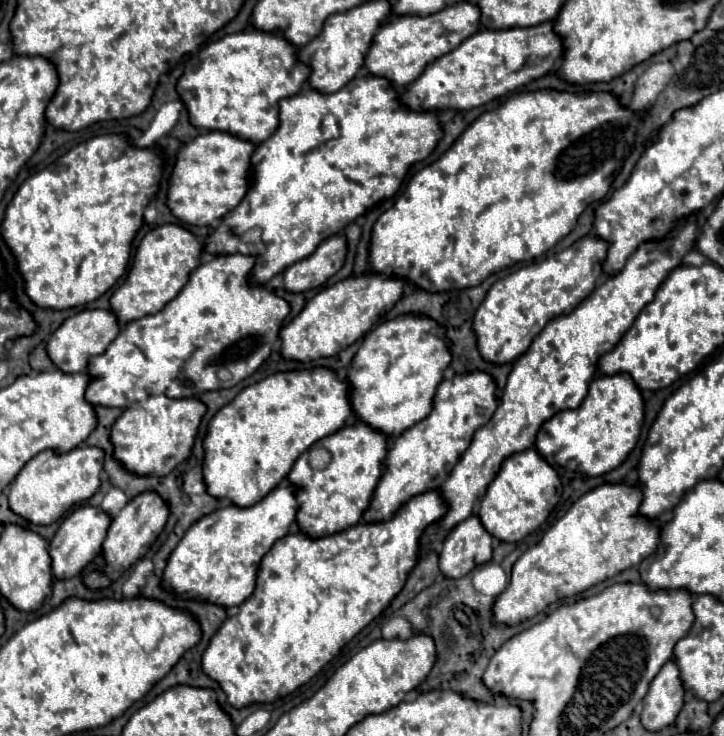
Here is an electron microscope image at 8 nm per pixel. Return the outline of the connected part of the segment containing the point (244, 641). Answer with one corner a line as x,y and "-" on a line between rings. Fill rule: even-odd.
427,491
423,495
413,497
409,503
405,503
397,511
397,515
393,519
385,521
385,523
367,523
367,525
359,523
359,525
353,525
353,527
349,527
345,531
339,531
335,535
321,537
321,539
311,539
305,533
291,533
291,535
281,537
261,559
261,565
259,565
259,571
257,571
257,585
255,585
253,595
245,603
241,603
239,605
239,613
233,615
233,617
227,617
225,623
219,627
219,631
211,637
209,647
203,651
203,659
201,659
203,673
219,683
221,691
227,697
227,703
231,707
235,707
235,709
241,709
241,707
247,707
247,705
253,705
253,703
273,703
275,699
285,697
285,695
293,693
295,689
299,689
301,685
305,685
313,675
317,675
341,651
343,645
347,645
367,623
371,623
375,617
379,617
381,611
391,603
391,599
401,591
409,571
415,567
421,533
425,531
427,525
431,525
437,519
441,519
445,515
445,511
447,511
447,505
443,503
439,491

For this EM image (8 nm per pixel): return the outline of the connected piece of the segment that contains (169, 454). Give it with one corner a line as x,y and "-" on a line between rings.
165,395
149,397
139,407
125,409
111,427
113,459
133,475
165,477
183,459
189,457
205,405
197,399
169,399

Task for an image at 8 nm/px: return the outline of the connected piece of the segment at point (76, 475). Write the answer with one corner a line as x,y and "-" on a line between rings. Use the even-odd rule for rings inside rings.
83,445
63,455
43,451
35,455
9,485
7,493
9,509
35,525
51,525
59,517
63,517
73,505
87,501
99,489
101,471
103,471
103,451
97,447

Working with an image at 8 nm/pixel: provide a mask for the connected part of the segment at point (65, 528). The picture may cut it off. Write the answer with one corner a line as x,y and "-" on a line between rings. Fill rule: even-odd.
83,505
75,509
57,529
53,539
49,541
49,555
51,555
51,573
55,579
71,579
75,575
81,575
87,565
101,553
101,543
105,539
107,527
111,523
111,517
99,509

